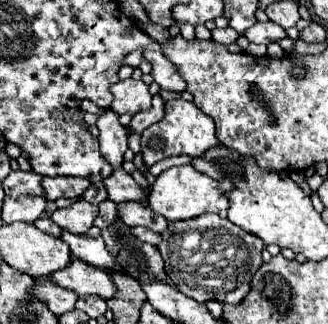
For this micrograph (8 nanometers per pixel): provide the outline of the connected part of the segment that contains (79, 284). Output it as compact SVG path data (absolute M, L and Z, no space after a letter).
M73 258L71 264L59 272L53 272L49 276L51 282L55 282L61 288L73 290L77 296L101 296L101 298L111 298L115 294L115 286L111 278L107 276L105 270L95 268L79 258Z

